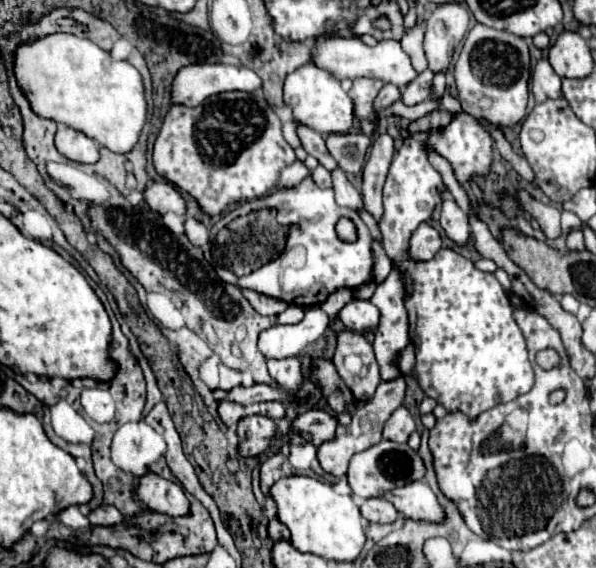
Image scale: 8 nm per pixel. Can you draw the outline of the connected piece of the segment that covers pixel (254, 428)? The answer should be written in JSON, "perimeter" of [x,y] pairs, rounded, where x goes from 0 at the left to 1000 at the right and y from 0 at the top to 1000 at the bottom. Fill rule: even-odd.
{"perimeter":[[[414,731],[398,748],[401,769],[401,798],[408,805],[431,805],[451,787],[451,773],[458,769],[461,748],[455,738],[441,731]]]}

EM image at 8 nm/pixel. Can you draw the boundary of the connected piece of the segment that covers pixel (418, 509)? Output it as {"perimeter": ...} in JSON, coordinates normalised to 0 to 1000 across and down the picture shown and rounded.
{"perimeter":[[[713,847],[683,850],[683,857],[663,857],[663,864],[646,864],[639,875],[659,886],[659,893],[686,914],[740,921],[747,910],[730,868],[720,861]]]}

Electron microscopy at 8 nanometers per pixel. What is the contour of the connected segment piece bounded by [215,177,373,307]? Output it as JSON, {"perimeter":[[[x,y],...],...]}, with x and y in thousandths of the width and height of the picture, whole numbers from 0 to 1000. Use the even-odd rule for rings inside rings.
{"perimeter":[[[515,312],[492,333],[465,333],[448,347],[408,357],[391,379],[408,379],[435,368],[465,368],[468,393],[485,400],[478,438],[461,460],[428,474],[411,488],[398,488],[384,474],[362,467],[362,482],[376,498],[401,502],[408,509],[424,509],[431,516],[475,526],[478,533],[492,530],[495,537],[518,540],[542,533],[552,523],[552,516],[559,516],[569,505],[589,509],[622,491],[622,474],[626,474],[622,410],[592,368],[569,364],[562,357],[559,333],[539,333],[529,326],[522,312]],[[572,382],[589,386],[599,400],[599,421],[589,428],[572,424],[565,417],[562,396]]]}

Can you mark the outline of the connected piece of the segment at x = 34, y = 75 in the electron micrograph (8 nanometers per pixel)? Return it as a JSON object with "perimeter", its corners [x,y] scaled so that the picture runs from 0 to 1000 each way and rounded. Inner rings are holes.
{"perimeter":[[[89,58],[35,76],[25,90],[22,129],[59,202],[136,231],[193,269],[213,269],[230,252],[247,210],[240,143],[220,111],[180,111],[180,100],[180,90],[149,69]]]}

